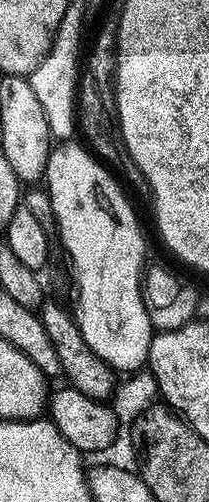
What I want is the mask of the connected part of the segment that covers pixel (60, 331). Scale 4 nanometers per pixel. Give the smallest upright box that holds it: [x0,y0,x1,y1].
[48,320,134,410]

